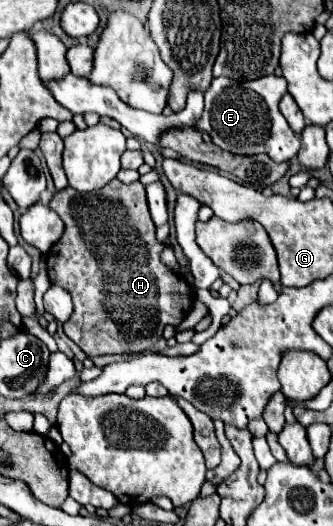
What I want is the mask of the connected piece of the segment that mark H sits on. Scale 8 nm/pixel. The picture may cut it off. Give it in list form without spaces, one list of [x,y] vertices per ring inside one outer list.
[[[112,179],[96,193],[78,193],[76,189],[66,187],[52,197],[50,207],[60,215],[66,229],[48,253],[48,277],[50,283],[72,295],[74,313],[64,323],[64,333],[88,357],[110,353],[144,353],[158,341],[158,337],[162,337],[162,327],[178,325],[192,309],[194,291],[188,289],[188,281],[160,261],[164,247],[156,239],[156,227],[152,223],[146,191],[140,181],[124,185],[120,179]]]

